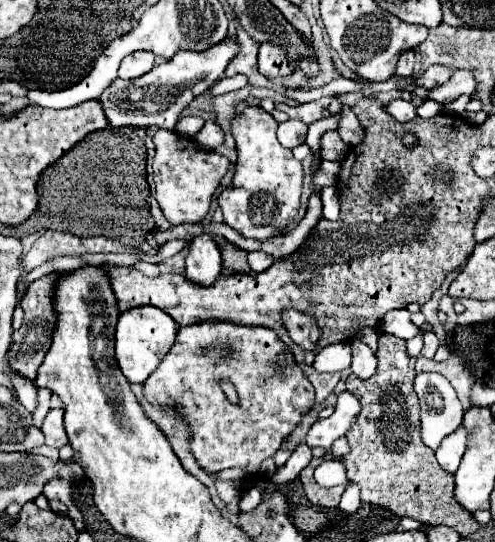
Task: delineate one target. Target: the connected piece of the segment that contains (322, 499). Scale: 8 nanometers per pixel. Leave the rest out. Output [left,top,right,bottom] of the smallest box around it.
[300,457,340,507]

